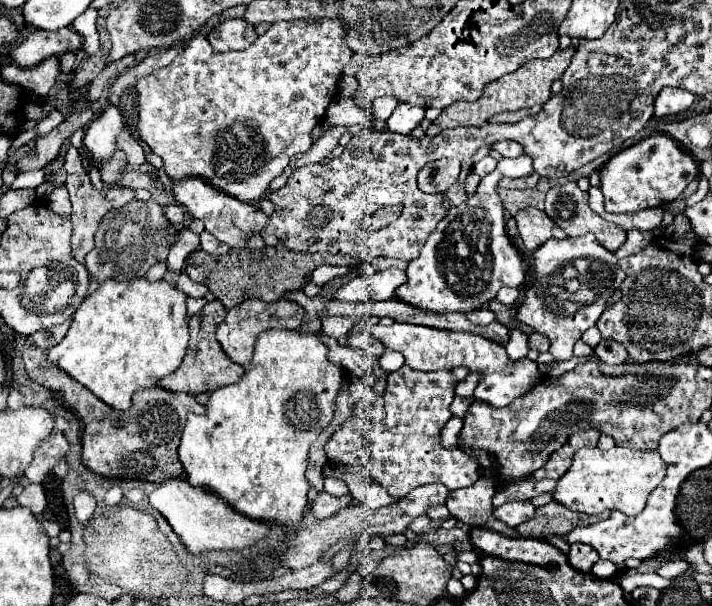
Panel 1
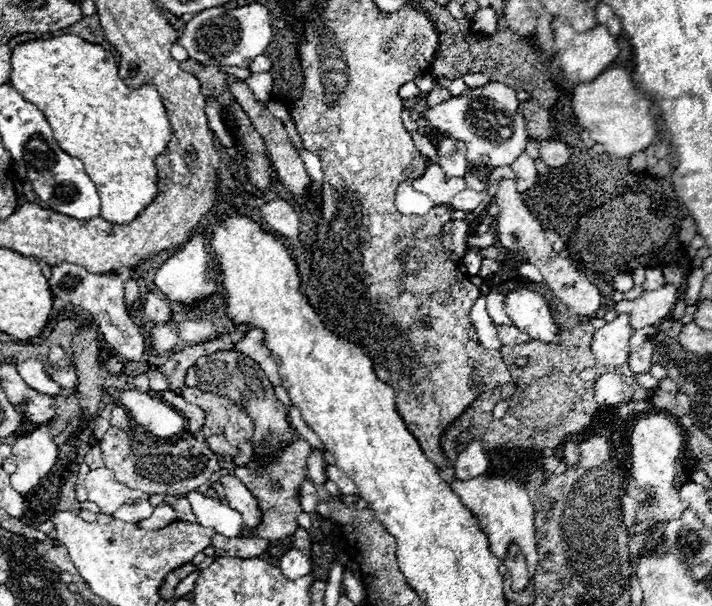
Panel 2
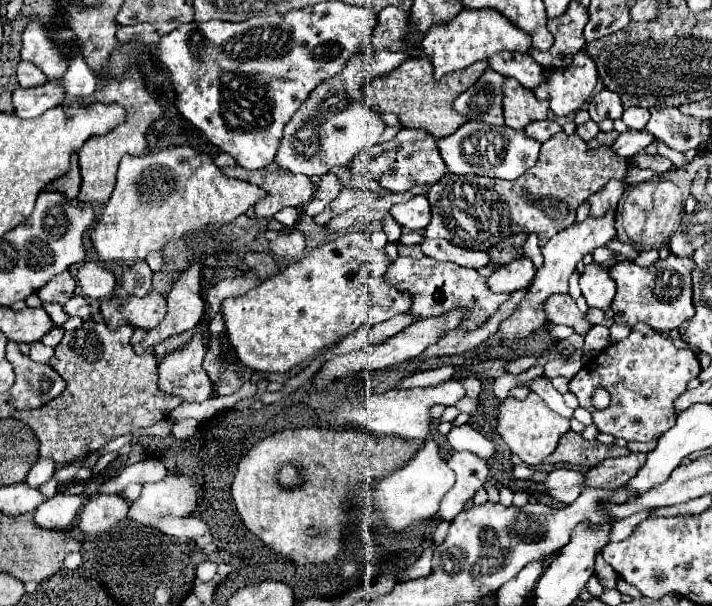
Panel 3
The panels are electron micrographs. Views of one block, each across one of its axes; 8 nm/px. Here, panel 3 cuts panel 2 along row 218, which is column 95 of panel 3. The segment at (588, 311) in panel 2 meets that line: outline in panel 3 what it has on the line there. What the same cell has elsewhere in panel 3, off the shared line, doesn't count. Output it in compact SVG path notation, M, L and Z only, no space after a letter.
M94 494L80 512L78 528L84 536L110 532L126 518L128 502L120 494Z

